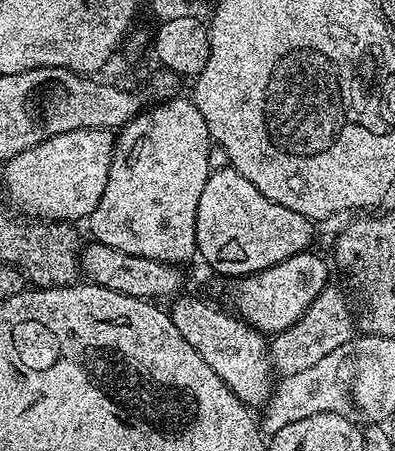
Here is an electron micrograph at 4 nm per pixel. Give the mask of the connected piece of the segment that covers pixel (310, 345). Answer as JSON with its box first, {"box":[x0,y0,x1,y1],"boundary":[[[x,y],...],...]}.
{"box":[270,285,357,376],"boundary":[[[335,285],[327,286],[296,323],[289,325],[289,329],[278,332],[270,340],[271,365],[276,376],[292,375],[310,369],[317,365],[317,361],[321,361],[321,357],[333,353],[333,349],[338,349],[352,339],[357,331],[357,319],[348,292],[344,291]]]}

